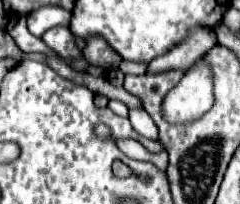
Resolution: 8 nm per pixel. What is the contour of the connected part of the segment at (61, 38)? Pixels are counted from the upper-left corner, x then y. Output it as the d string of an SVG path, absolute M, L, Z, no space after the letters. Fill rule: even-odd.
M57 26L57 28L49 28L41 40L51 48L55 50L55 54L59 54L61 58L77 58L81 56L81 50L77 50L75 42L73 42L73 34L69 28L63 28L63 26Z

